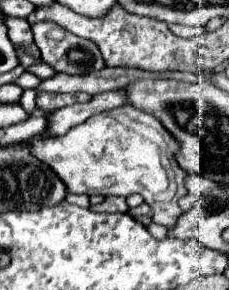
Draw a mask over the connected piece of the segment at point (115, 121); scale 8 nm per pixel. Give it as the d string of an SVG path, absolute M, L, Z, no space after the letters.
M127 105L115 108L107 115L93 115L89 121L73 127L69 133L59 137L33 137L29 139L33 155L47 163L71 193L85 195L133 195L139 193L145 203L153 209L153 221L173 227L177 217L183 213L179 199L187 195L183 171L177 163L179 143L161 127L161 123L147 111L133 109L127 113Z

